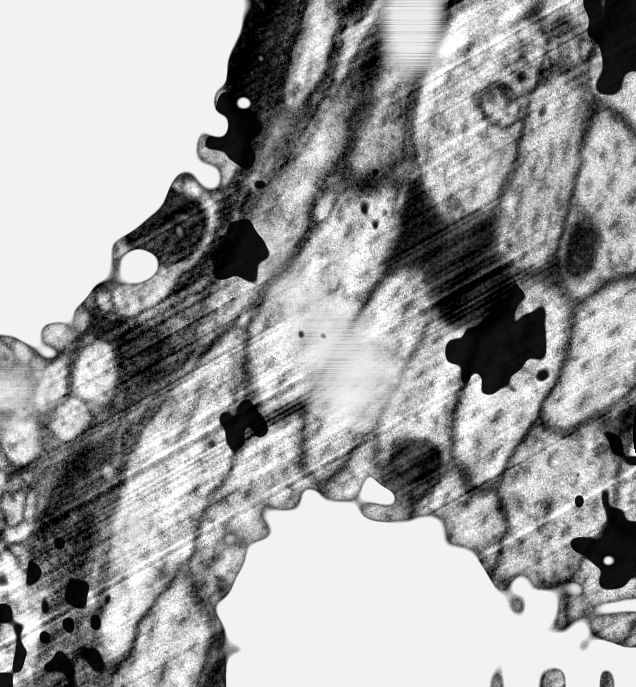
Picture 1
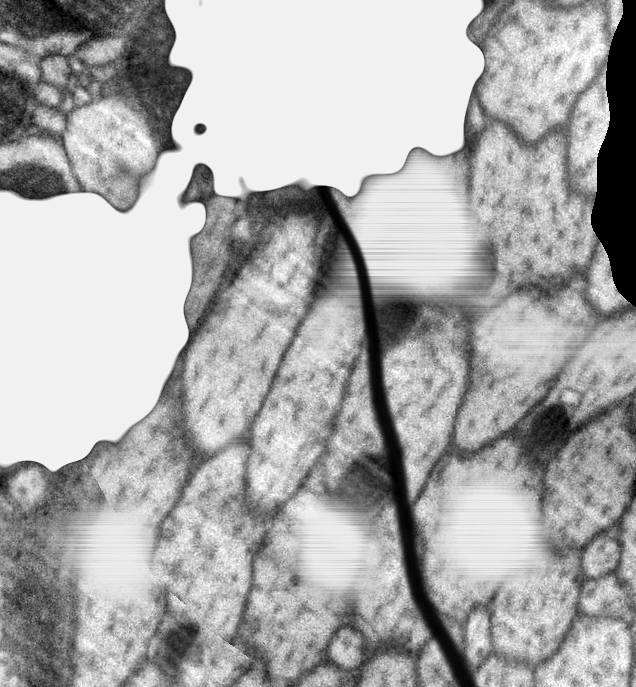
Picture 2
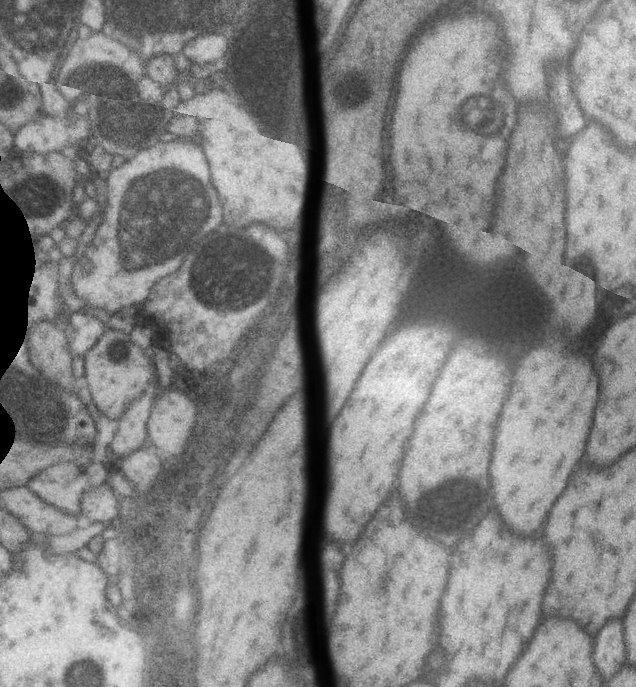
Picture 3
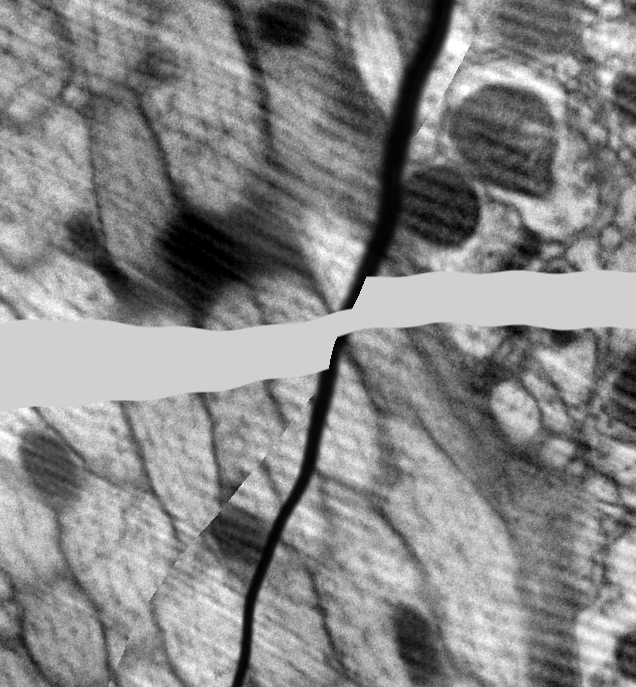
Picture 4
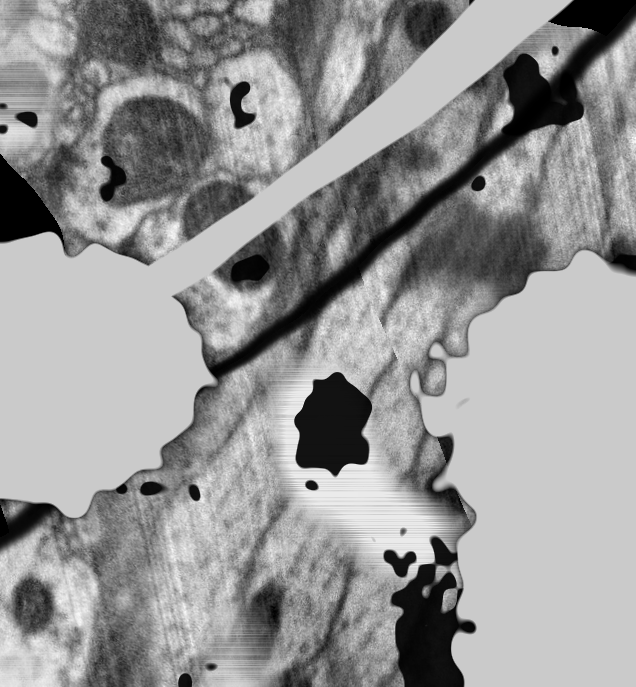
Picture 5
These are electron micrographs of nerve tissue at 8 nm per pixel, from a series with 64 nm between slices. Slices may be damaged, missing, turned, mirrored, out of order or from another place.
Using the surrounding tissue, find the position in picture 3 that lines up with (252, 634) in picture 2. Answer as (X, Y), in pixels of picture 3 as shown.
(342, 644)

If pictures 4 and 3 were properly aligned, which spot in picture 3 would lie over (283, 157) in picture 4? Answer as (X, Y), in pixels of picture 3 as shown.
(407, 223)

